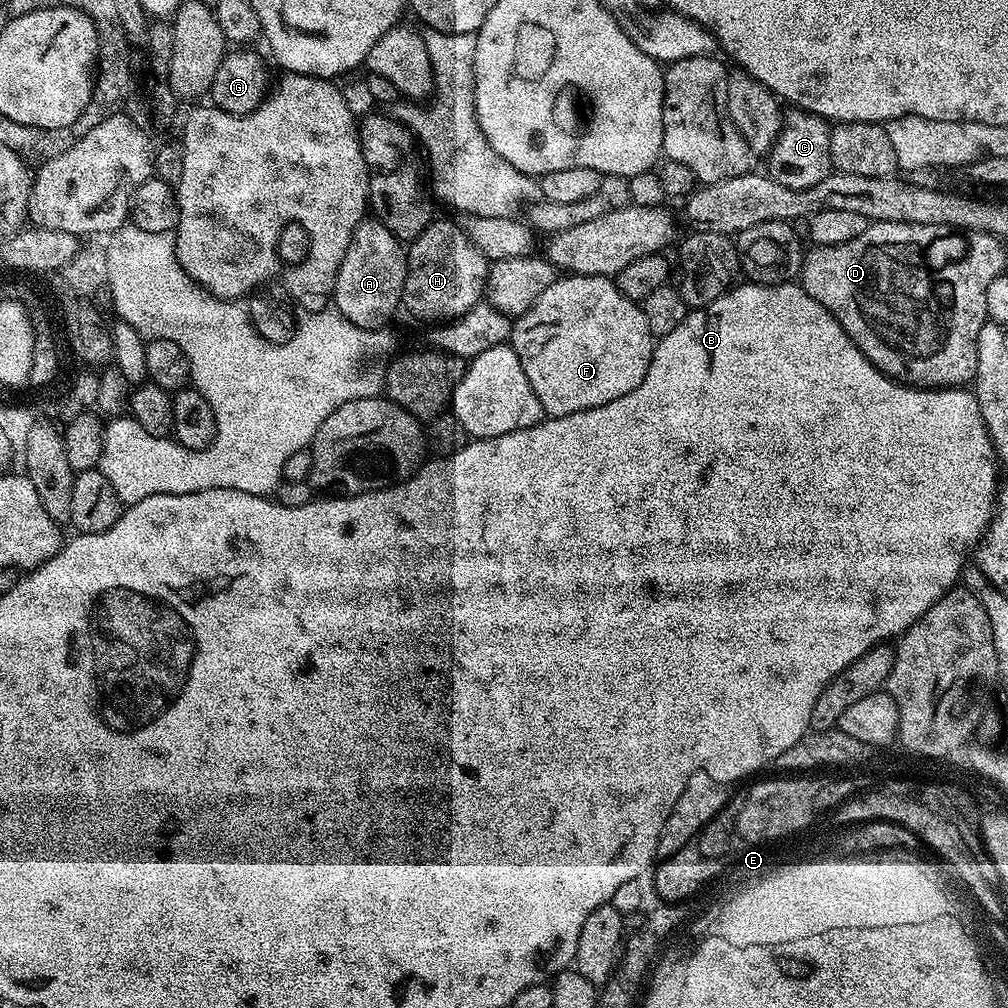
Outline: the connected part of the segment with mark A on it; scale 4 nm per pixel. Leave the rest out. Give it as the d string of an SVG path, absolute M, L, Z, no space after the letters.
M365 218L352 231L350 246L336 271L335 309L359 328L380 330L396 311L401 311L408 257L405 245L375 218Z

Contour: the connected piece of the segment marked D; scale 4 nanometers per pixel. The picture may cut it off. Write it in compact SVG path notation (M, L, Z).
M875 221L869 223L868 228L854 242L842 242L842 246L812 246L803 253L800 262L800 275L798 283L810 298L814 298L826 311L846 330L846 334L866 354L866 358L884 375L892 380L913 388L958 388L968 383L976 374L976 343L978 330L988 320L986 310L986 292L990 282L1001 275L1000 263L1004 260L1005 246L999 239L986 233L965 234L963 231L946 228L942 225L912 225L898 222Z

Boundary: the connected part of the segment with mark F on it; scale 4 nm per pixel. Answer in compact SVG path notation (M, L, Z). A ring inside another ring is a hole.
M564 274L526 314L515 317L510 328L510 343L514 354L518 354L518 362L522 362L522 370L526 370L538 402L542 402L545 417L555 418L606 406L606 402L622 398L622 394L630 394L630 390L646 378L646 370L650 370L654 337L647 328L643 307L622 295L609 277Z

